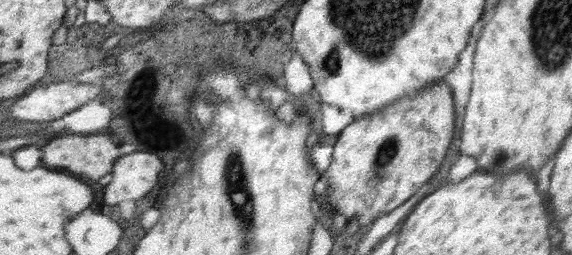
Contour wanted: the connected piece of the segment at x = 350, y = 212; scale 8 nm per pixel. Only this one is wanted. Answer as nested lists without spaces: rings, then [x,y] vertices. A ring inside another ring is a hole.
[[[444,80],[426,86],[417,94],[400,98],[373,114],[353,120],[352,124],[345,127],[344,132],[334,138],[331,164],[321,173],[321,177],[326,178],[329,185],[324,196],[331,208],[341,216],[346,216],[348,221],[356,216],[358,228],[363,228],[407,202],[437,173],[449,144],[455,137],[454,123],[454,98],[450,85]]]

